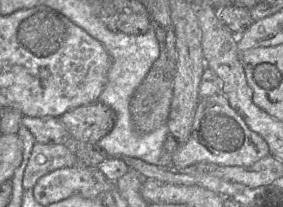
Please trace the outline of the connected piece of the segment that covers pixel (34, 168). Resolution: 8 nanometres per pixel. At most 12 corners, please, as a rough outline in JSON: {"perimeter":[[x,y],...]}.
{"perimeter":[[34,145],[23,175],[33,189],[44,175],[77,164],[71,145]]}

